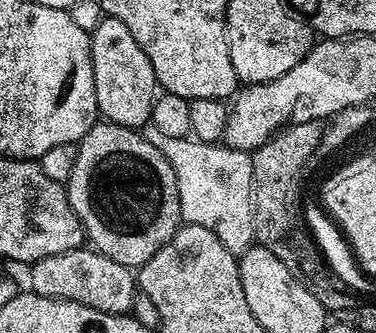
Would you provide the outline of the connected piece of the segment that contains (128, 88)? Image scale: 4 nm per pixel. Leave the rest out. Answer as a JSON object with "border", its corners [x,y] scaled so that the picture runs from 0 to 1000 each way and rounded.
{"border":[[[271,48],[263,81],[253,81],[237,117],[253,297],[261,342],[298,375],[372,390],[399,372],[396,348],[418,303],[423,258],[418,228],[402,201],[402,177],[380,165],[380,141],[359,129],[348,93],[316,57]]]}

